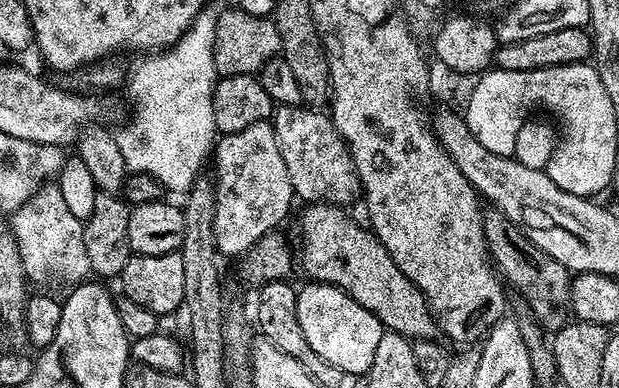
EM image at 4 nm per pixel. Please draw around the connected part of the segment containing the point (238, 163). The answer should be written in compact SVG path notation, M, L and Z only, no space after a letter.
M269 121L257 122L235 134L221 135L213 147L213 158L214 248L219 255L237 259L264 235L279 229L290 205L296 202L296 195Z

